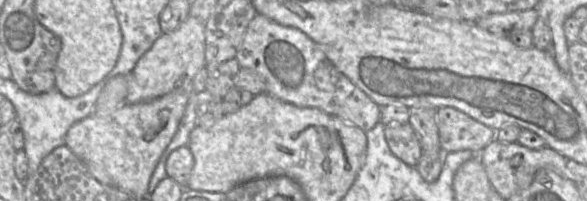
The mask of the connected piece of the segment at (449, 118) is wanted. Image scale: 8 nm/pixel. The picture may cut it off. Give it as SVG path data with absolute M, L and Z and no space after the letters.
M450 106L436 109L441 149L444 153L470 150L480 153L492 140L496 130Z

